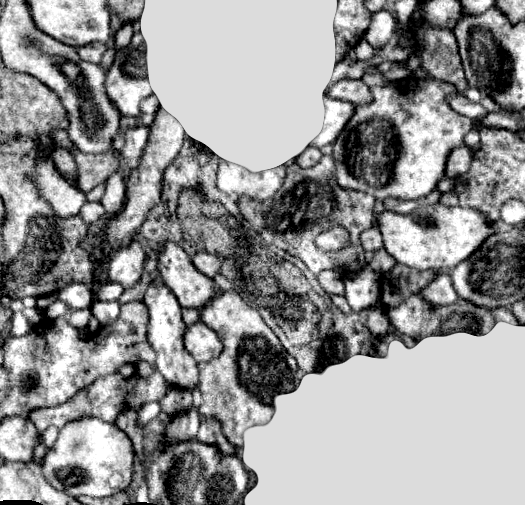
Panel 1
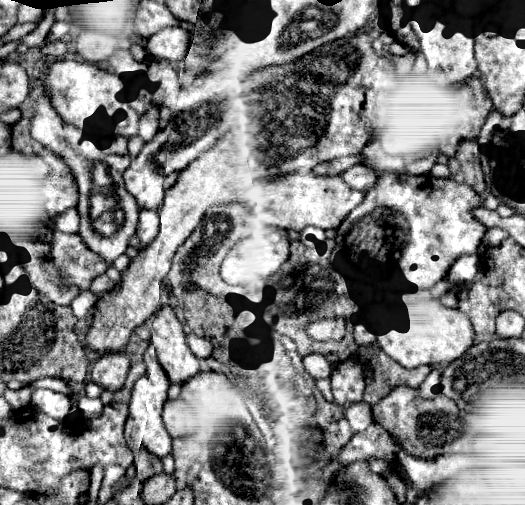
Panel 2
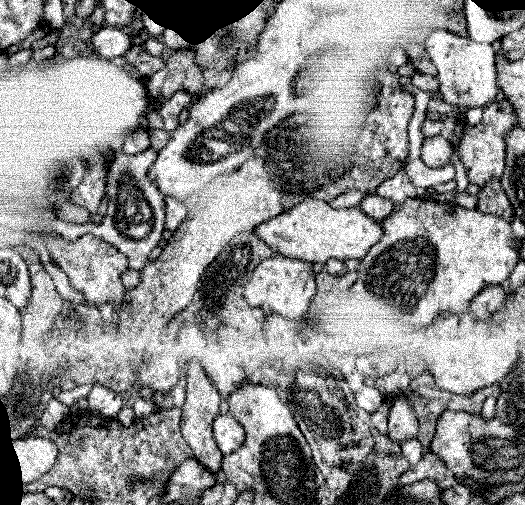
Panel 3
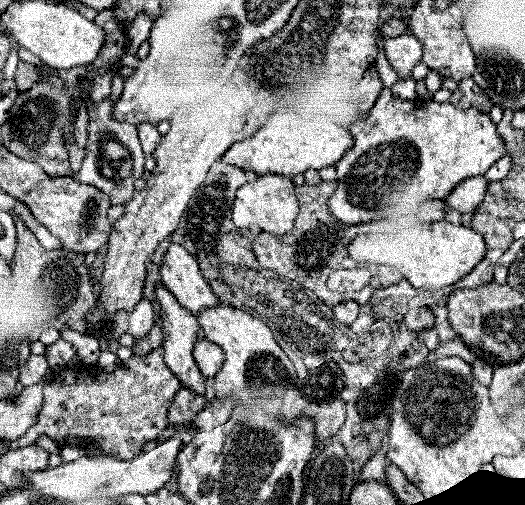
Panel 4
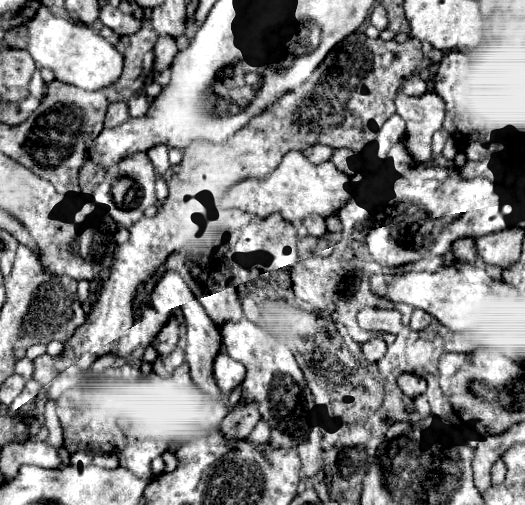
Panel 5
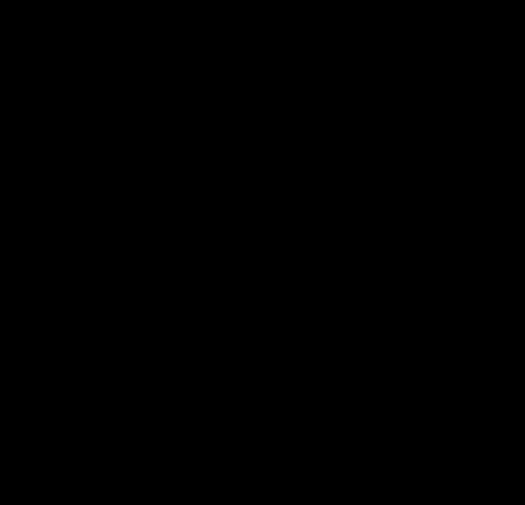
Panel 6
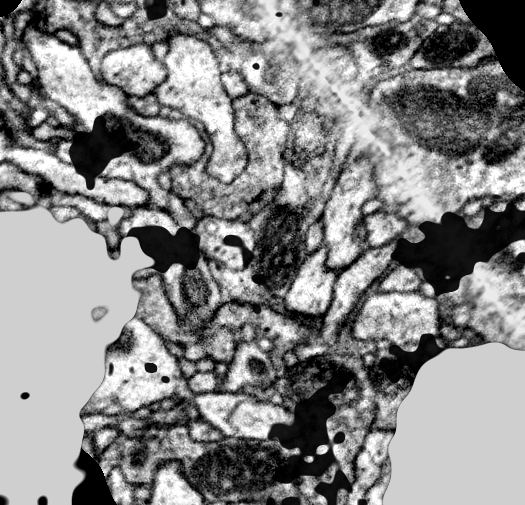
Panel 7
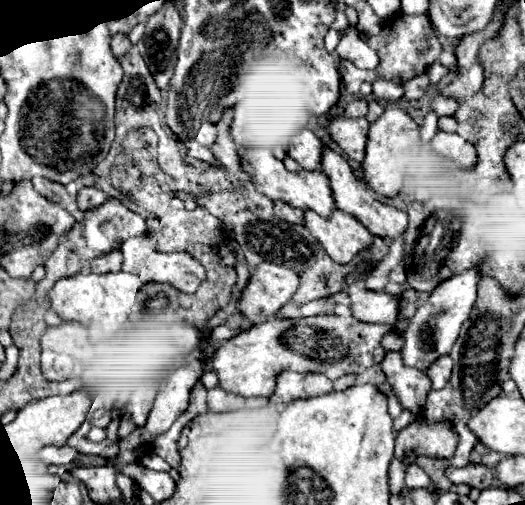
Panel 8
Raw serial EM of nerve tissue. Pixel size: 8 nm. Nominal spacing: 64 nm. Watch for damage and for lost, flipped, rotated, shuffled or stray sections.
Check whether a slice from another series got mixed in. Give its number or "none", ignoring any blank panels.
none

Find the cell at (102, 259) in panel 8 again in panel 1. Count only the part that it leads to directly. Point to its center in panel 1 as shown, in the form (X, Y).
(372, 240)

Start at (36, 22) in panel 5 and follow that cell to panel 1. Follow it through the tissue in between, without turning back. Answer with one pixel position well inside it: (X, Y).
(64, 8)

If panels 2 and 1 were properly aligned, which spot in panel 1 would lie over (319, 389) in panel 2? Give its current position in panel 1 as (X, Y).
(336, 305)

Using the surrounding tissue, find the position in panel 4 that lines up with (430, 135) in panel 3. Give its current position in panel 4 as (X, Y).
(393, 36)

